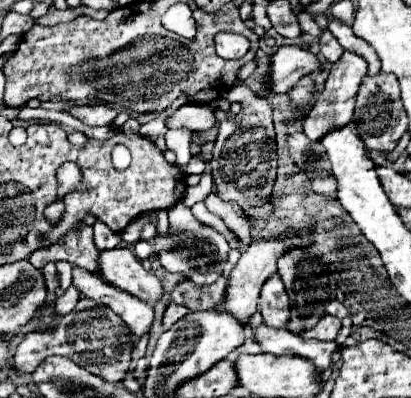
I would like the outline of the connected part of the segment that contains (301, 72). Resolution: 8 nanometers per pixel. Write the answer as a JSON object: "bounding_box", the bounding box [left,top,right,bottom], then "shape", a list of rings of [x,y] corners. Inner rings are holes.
{"bounding_box":[271,47,321,93],"shape":[[[279,47],[271,57],[271,89],[275,93],[287,93],[301,77],[321,69],[319,57],[311,51],[301,47]]]}

